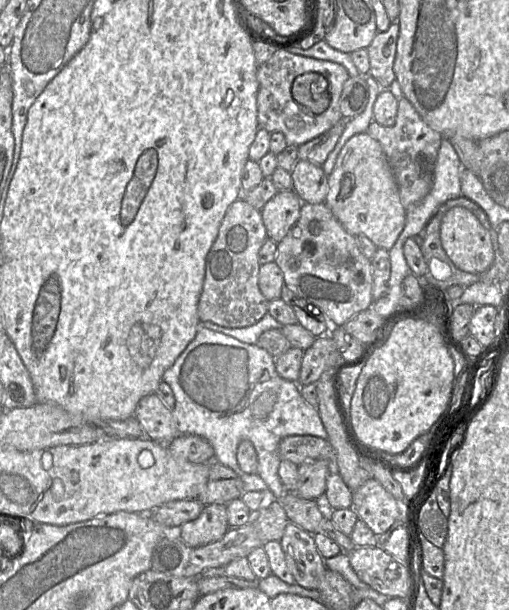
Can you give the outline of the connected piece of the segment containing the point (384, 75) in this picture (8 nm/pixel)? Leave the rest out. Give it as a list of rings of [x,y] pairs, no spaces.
[[[397,22],[390,24],[385,32],[377,32],[371,44],[367,48],[370,70],[382,89],[387,89],[395,80],[394,60],[397,51],[399,25]]]

